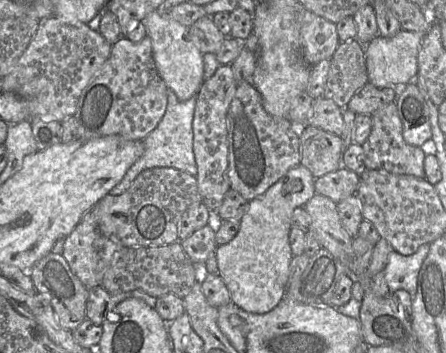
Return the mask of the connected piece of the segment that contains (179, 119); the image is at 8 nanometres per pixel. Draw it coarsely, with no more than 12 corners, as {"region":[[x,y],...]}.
{"region":[[197,97],[167,107],[142,142],[144,153],[111,189],[123,194],[144,170],[171,167],[197,176]]}

